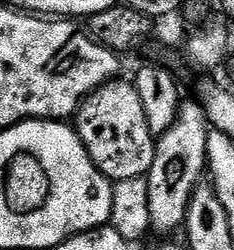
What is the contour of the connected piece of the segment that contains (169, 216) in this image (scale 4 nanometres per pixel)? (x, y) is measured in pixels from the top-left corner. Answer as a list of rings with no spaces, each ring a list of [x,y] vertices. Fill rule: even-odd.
[[[182,99],[181,109],[177,112],[177,120],[157,140],[155,162],[149,175],[150,229],[157,232],[173,232],[185,223],[185,215],[193,197],[193,191],[202,183],[201,175],[207,172],[207,142],[211,125],[205,117],[205,107],[196,99]]]

